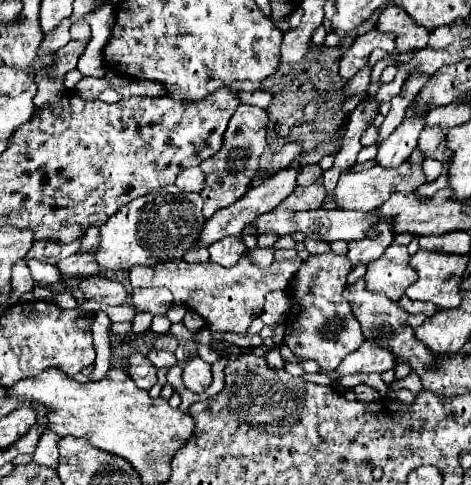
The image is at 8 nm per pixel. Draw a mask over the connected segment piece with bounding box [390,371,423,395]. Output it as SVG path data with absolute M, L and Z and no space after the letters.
M413 371L405 377L405 379L394 380L390 384L390 389L394 391L398 391L399 389L409 389L409 391L413 391L415 395L419 395L419 391L423 391L423 385L421 385L421 379L419 379L419 375L415 375Z

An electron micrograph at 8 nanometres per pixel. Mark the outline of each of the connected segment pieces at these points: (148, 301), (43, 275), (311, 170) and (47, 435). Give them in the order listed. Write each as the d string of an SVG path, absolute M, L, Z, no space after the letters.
M163 287L133 289L129 301L137 311L149 311L151 315L167 315L169 307L173 305L173 295Z
M29 259L27 265L29 265L35 281L41 281L41 285L51 285L51 283L57 283L61 279L59 269L55 265L49 265L49 263L43 263L37 259Z
M305 165L305 167L301 167L301 171L297 175L297 185L307 187L307 185L315 183L321 175L323 175L323 171L317 165Z
M45 431L39 439L39 445L33 453L33 461L37 463L45 463L47 467L55 469L57 467L57 441L59 441L59 435L55 435L53 431Z

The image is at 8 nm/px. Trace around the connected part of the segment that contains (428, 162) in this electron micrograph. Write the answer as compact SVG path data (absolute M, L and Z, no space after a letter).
M430 158L423 161L423 171L425 173L426 182L431 183L441 174L443 163Z

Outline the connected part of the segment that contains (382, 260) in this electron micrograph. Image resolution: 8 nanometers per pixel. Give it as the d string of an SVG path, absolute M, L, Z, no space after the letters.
M389 245L387 251L367 265L367 291L385 293L391 301L399 301L405 289L415 283L417 275L409 267L409 251L405 245Z

